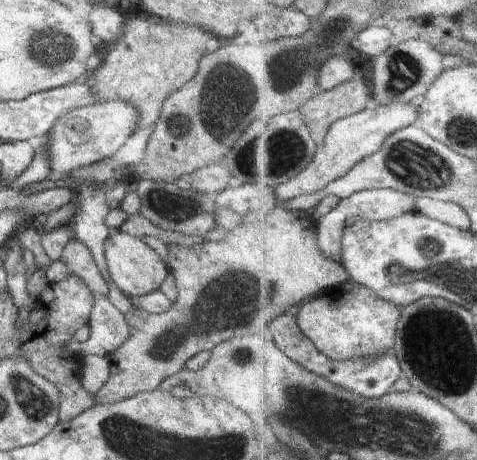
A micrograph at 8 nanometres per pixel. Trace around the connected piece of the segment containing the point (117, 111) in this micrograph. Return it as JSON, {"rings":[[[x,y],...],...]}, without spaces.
{"rings":[[[122,100],[98,102],[66,113],[50,133],[50,177],[54,174],[66,176],[77,169],[112,158],[136,132],[138,119],[139,111]]]}

